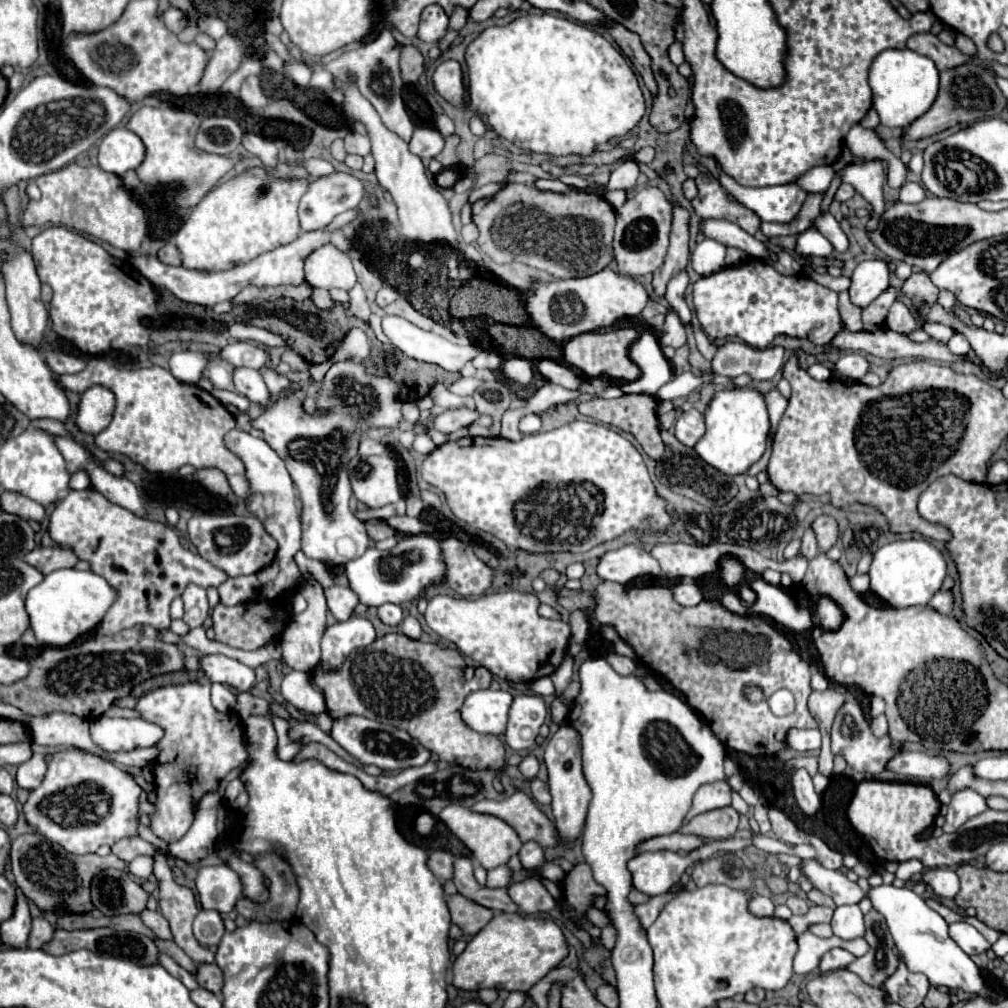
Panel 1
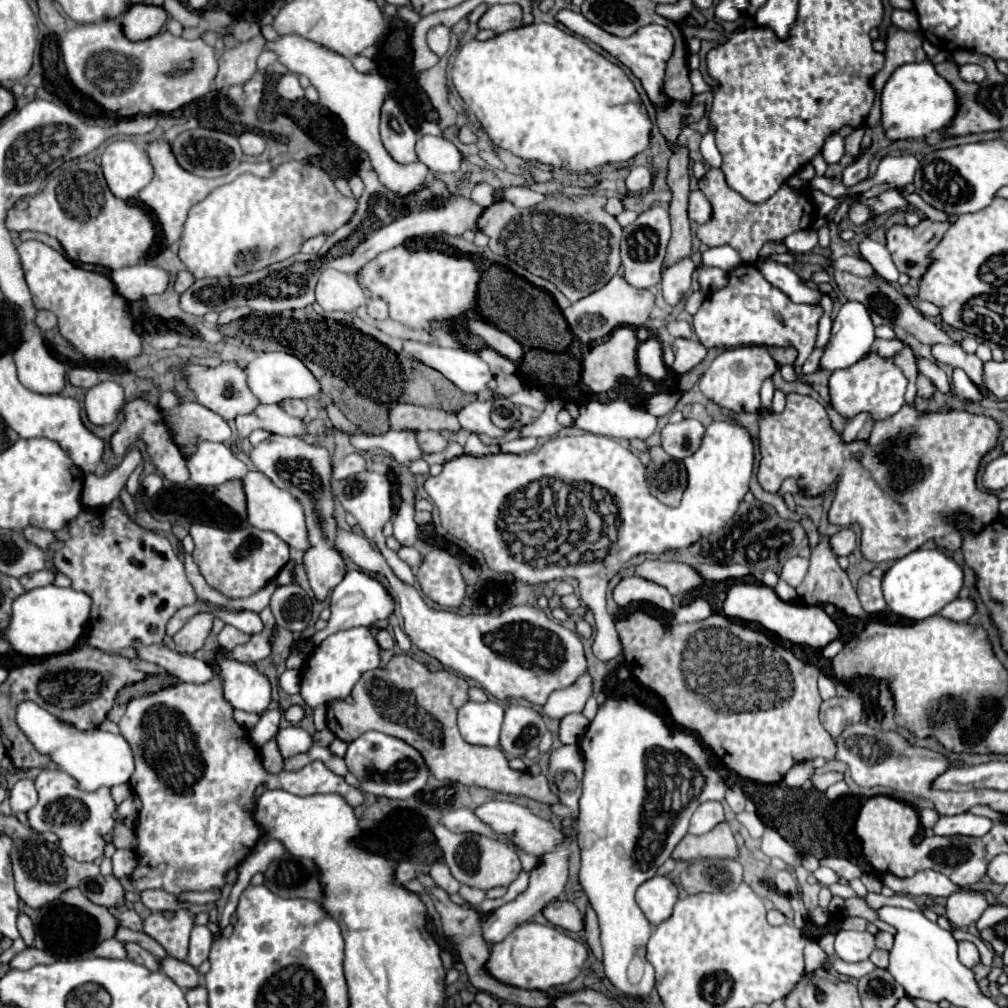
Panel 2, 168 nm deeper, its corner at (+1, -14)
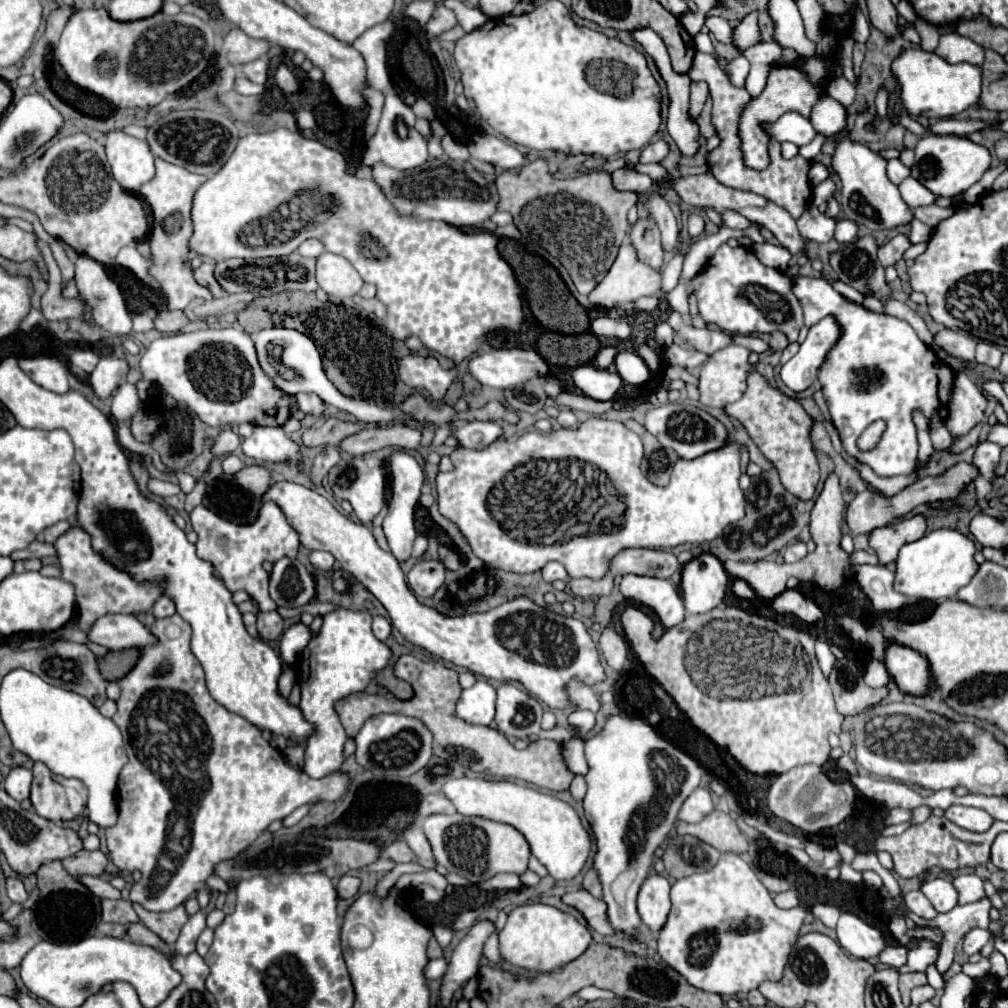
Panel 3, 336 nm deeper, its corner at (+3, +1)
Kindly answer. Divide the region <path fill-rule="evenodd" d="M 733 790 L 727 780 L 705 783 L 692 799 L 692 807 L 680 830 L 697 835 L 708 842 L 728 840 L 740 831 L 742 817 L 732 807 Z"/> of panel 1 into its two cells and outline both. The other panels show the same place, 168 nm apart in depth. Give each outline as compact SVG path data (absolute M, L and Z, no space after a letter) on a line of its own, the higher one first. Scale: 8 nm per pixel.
M717 780L701 785L693 796L692 807L686 815L686 821L712 809L732 806L732 796L733 790L727 780Z
M732 806L712 809L709 812L685 821L680 830L682 833L697 835L708 842L713 840L728 840L735 837L735 831L740 831L739 820L742 817Z

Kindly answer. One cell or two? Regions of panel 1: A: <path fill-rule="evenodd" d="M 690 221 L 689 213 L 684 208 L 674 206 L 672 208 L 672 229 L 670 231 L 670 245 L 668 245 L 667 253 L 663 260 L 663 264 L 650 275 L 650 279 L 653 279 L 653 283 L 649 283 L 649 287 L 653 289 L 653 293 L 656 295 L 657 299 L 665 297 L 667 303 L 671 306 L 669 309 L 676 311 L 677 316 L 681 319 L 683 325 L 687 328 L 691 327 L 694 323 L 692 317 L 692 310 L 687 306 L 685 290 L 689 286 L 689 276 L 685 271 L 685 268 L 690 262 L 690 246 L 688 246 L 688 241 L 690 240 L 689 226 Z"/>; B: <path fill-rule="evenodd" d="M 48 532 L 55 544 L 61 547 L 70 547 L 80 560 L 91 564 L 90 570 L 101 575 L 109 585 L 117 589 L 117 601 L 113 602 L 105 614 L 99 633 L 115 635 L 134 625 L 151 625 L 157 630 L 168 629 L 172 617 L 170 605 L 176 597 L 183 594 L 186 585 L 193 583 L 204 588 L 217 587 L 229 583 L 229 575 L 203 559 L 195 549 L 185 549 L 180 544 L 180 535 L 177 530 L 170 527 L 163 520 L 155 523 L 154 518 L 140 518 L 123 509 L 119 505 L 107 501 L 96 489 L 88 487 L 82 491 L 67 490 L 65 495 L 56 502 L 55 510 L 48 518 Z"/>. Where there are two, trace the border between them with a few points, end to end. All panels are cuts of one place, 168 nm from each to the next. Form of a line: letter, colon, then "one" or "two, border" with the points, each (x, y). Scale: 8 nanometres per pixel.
A: two, border (684, 270), (676, 273), (668, 281), (664, 296)
B: one

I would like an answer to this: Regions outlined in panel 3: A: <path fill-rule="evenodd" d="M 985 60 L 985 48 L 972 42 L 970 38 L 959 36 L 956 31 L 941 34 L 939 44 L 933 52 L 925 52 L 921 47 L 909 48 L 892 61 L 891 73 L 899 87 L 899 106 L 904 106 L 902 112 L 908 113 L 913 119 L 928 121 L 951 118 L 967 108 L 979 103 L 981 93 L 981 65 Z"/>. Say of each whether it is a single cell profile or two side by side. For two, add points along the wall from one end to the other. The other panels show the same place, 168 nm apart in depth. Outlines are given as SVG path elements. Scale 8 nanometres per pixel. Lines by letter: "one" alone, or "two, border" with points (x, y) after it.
A: two, border (935, 52), (951, 63), (965, 61), (980, 67)

